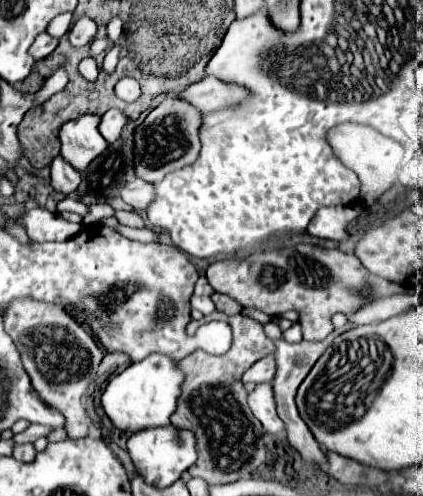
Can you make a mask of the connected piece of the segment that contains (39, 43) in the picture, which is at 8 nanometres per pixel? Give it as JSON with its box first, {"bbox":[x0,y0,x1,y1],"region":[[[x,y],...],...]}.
{"bbox":[31,31,59,61],"region":[[[45,31],[45,33],[41,33],[41,35],[35,39],[35,45],[31,45],[31,53],[33,53],[33,57],[39,61],[39,59],[51,55],[57,45],[59,45],[59,39],[57,39],[57,37],[51,37],[51,35]]]}

